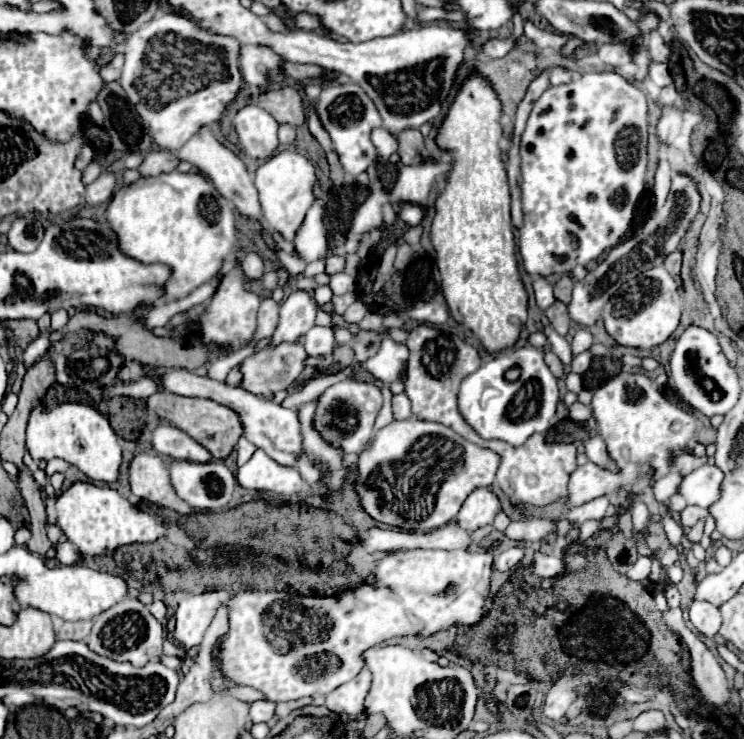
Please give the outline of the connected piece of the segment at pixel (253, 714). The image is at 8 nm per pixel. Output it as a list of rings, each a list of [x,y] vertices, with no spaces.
[[[256,701],[250,705],[250,719],[252,723],[266,723],[274,717],[274,703],[272,701]]]

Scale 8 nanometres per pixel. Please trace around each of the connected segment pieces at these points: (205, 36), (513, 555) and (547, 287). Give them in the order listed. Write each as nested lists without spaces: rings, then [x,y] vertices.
[[[166,13],[154,17],[134,35],[130,35],[130,41],[126,41],[126,45],[118,47],[118,51],[122,51],[126,59],[120,85],[138,109],[140,117],[148,123],[152,139],[160,149],[178,151],[194,135],[194,129],[198,129],[198,125],[218,123],[228,103],[242,87],[238,49],[240,43],[234,41],[234,37],[218,37],[214,33],[206,33],[206,29],[198,29],[196,21],[190,21],[180,13]]]
[[[522,547],[502,549],[500,555],[498,555],[498,559],[494,561],[494,567],[496,567],[498,571],[510,571],[510,569],[514,569],[514,567],[520,563],[522,557],[524,557],[524,549],[522,549]]]
[[[534,279],[532,283],[534,287],[534,297],[536,297],[536,305],[540,309],[548,309],[556,299],[552,295],[552,285],[546,279]]]

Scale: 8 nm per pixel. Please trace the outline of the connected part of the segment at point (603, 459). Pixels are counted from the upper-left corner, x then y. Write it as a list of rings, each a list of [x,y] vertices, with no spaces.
[[[592,433],[586,441],[586,455],[592,463],[596,465],[606,465],[606,469],[614,469],[614,465],[610,465],[610,457],[606,457],[606,443],[602,441],[602,437],[598,433]]]

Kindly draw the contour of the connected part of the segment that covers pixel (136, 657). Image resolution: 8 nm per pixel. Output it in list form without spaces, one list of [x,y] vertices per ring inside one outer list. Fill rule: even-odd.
[[[126,597],[114,607],[102,611],[94,619],[92,631],[86,637],[86,645],[94,653],[114,661],[128,661],[136,667],[144,667],[148,661],[158,661],[162,655],[162,641],[164,641],[164,627],[148,611],[146,603],[142,603],[136,597]]]

